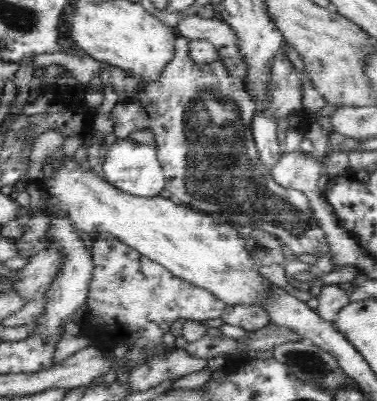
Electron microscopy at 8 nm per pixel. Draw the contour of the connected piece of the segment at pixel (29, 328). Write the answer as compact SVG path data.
M56 219L53 224L52 235L58 241L61 248L68 248L72 252L69 256L68 263L61 268L57 274L54 282L51 282L50 288L43 293L42 308L39 309L38 316L34 316L31 320L23 321L16 327L26 327L26 337L23 340L34 339L39 342L39 346L56 349L56 344L63 337L66 336L64 326L66 322L72 322L72 316L80 310L86 308L89 300L90 285L93 279L93 272L95 264L91 253L83 245L80 237L73 231L72 222L68 219Z

